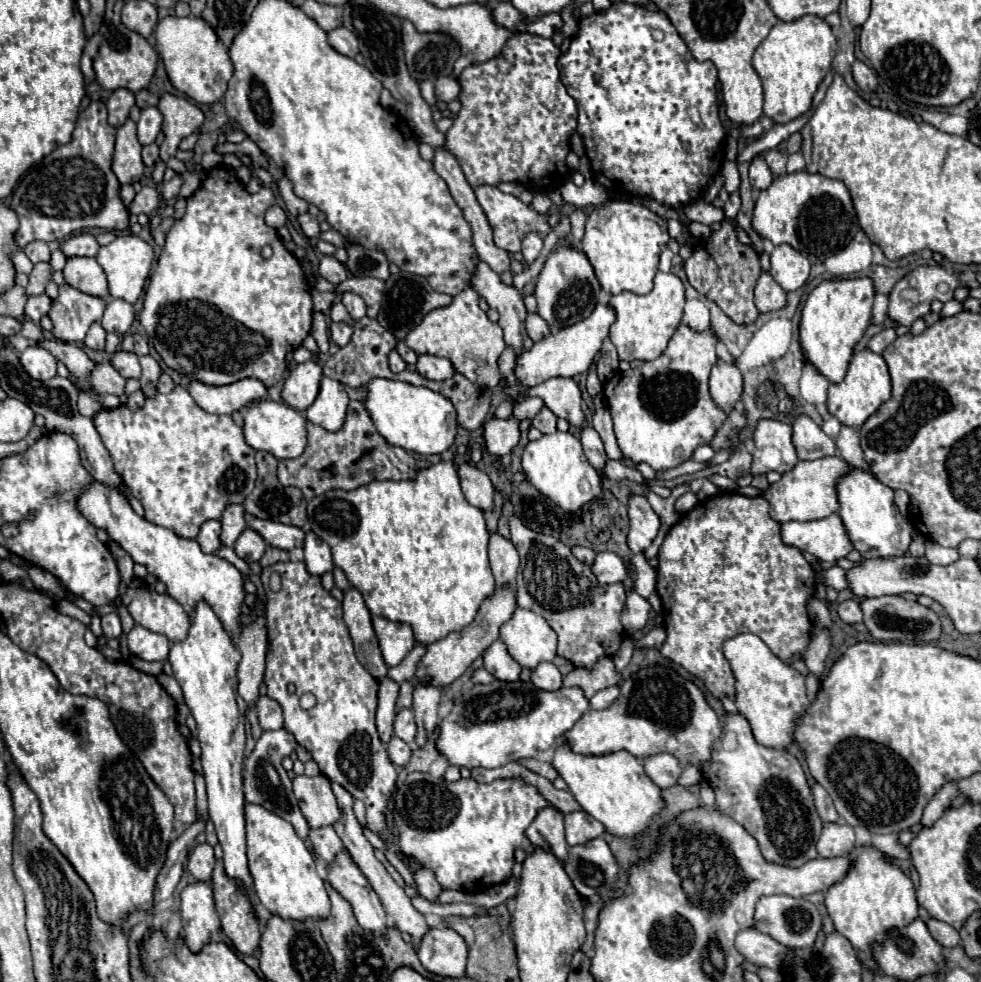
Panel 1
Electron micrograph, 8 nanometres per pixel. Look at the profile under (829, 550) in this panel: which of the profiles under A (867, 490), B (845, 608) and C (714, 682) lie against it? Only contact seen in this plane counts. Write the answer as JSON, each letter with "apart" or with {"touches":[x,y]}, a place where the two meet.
{"A":{"touches":[845,530]},"B":"apart","C":{"touches":[787,543]}}

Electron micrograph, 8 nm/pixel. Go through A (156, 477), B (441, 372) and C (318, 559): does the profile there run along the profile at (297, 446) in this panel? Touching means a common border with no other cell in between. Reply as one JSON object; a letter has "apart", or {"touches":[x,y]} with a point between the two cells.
{"A":{"touches":[246,441]},"B":"apart","C":"apart"}

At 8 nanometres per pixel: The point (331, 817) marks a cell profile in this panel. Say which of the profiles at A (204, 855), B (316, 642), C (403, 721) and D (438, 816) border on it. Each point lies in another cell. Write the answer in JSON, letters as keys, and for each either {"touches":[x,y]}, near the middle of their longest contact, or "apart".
{"A":"apart","B":{"touches":[326,776]},"C":"apart","D":"apart"}

